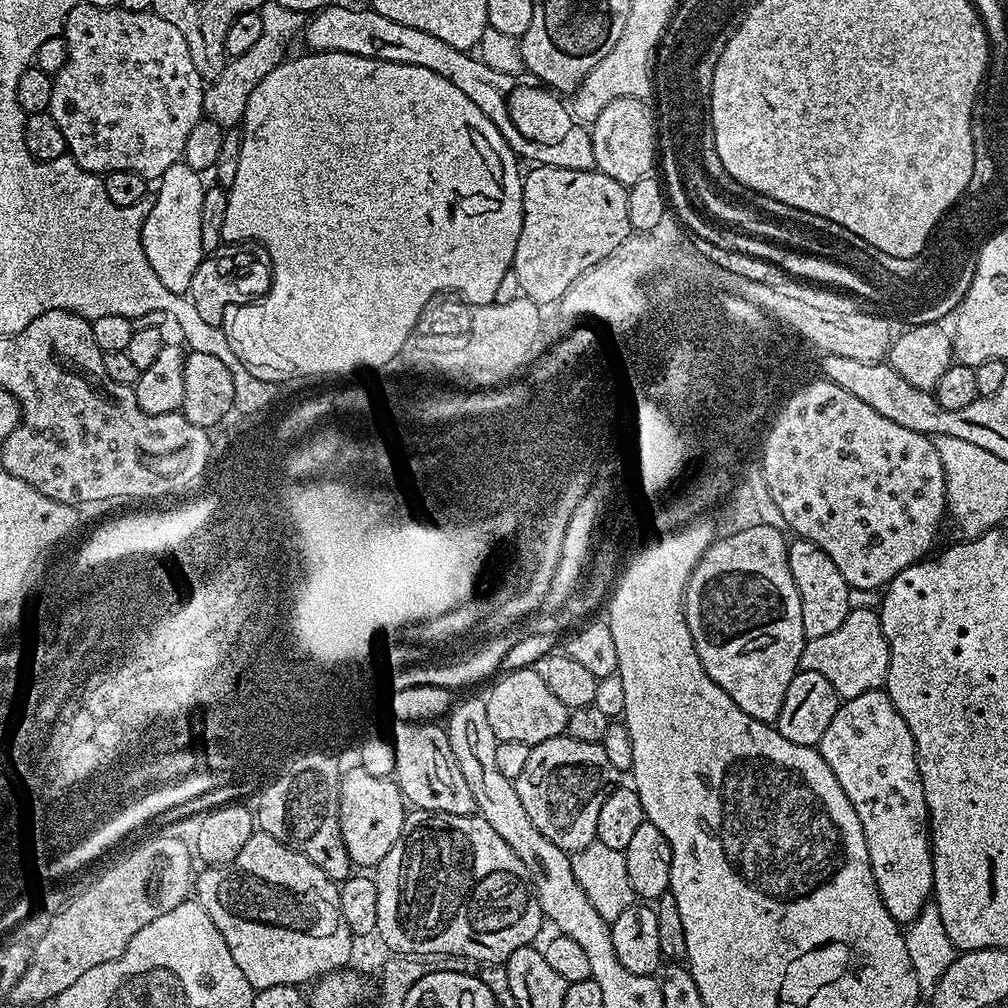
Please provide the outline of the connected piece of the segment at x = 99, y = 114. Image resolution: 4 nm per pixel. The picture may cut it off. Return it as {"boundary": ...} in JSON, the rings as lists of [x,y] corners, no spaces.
{"boundary":[[[81,2],[78,6],[74,6],[74,10],[70,10],[64,23],[62,35],[68,53],[62,70],[58,70],[52,76],[50,106],[47,112],[52,115],[54,122],[58,122],[58,127],[62,129],[62,135],[66,137],[67,155],[72,156],[74,162],[78,162],[78,166],[83,172],[103,174],[114,170],[130,170],[134,174],[143,176],[149,182],[159,181],[160,176],[166,174],[166,170],[170,170],[170,166],[181,163],[186,138],[189,137],[190,130],[193,130],[195,124],[204,116],[203,96],[206,82],[200,77],[198,70],[194,70],[190,50],[186,47],[186,38],[182,38],[182,30],[177,30],[171,22],[166,22],[166,18],[162,18],[151,10],[131,12],[121,7],[99,8],[98,6],[90,6],[87,2]]]}

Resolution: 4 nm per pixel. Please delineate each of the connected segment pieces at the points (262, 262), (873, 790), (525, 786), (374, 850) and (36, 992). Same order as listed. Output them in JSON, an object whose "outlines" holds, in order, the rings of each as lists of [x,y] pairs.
{"outlines":[[[[255,242],[223,243],[205,255],[194,274],[190,299],[198,315],[211,324],[223,325],[224,311],[242,304],[251,304],[267,296],[272,289],[272,263],[270,254]]],[[[887,691],[858,694],[836,709],[818,750],[862,822],[874,882],[890,918],[902,926],[911,924],[932,896],[932,849],[916,743],[906,718],[898,714]]],[[[561,734],[531,745],[526,766],[522,766],[522,774],[514,783],[536,829],[563,852],[575,854],[596,840],[598,810],[602,810],[602,802],[606,802],[616,779],[617,770],[610,766],[610,758],[606,758],[600,744],[578,742]]],[[[359,766],[345,771],[339,777],[338,811],[342,838],[353,865],[360,867],[361,864],[364,867],[361,869],[368,870],[380,864],[382,858],[390,854],[390,846],[398,842],[406,815],[406,801],[395,779],[375,776]]],[[[156,836],[145,844],[140,844],[129,856],[124,856],[113,868],[108,868],[85,892],[80,892],[48,925],[44,933],[36,940],[36,949],[25,963],[24,973],[18,978],[17,984],[12,988],[11,1002],[16,1004],[40,1004],[51,1001],[66,986],[70,986],[86,974],[86,970],[94,970],[102,962],[117,960],[126,950],[130,938],[142,930],[142,926],[150,926],[154,918],[162,918],[174,906],[189,899],[194,888],[194,871],[192,872],[194,852],[184,840],[176,836]]]]}

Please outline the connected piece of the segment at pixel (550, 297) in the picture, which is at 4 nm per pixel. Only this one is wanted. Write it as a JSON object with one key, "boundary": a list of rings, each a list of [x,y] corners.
{"boundary":[[[540,164],[523,173],[522,234],[518,234],[518,246],[514,250],[512,269],[518,274],[521,293],[539,306],[552,306],[570,290],[570,286],[586,270],[590,270],[602,258],[606,258],[633,231],[628,209],[628,188],[614,182],[606,174],[590,169],[564,169],[549,164]]]}

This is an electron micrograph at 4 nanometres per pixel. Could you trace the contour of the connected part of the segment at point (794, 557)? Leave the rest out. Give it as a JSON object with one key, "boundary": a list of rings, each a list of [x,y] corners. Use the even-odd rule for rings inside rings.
{"boundary":[[[793,539],[788,545],[788,565],[794,574],[794,586],[798,586],[798,598],[802,598],[802,630],[807,639],[822,638],[838,630],[846,622],[850,611],[848,606],[849,587],[842,578],[838,566],[834,566],[830,554],[809,540]]]}

